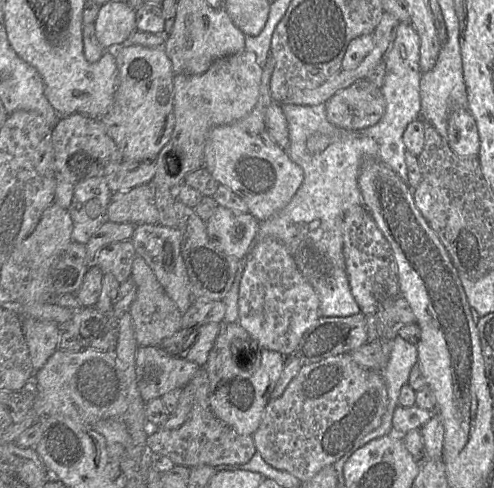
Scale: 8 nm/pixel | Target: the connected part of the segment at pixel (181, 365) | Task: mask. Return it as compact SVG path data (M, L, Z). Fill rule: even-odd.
M138 346L135 359L136 381L145 402L161 398L173 389L182 389L191 381L200 367L187 359L170 355L158 346Z

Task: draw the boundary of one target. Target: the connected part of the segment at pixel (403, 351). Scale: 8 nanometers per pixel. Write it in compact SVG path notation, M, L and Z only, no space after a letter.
M397 334L392 343L388 362L385 368L380 371L387 388L388 402L386 411L379 426L354 443L352 446L354 451L371 440L393 431L392 416L394 409L398 405L400 389L404 384L408 383L411 368L417 362L417 355L417 346Z

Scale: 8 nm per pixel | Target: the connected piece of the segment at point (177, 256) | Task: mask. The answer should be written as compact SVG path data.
M158 223L137 224L131 236L136 255L140 256L155 274L156 279L173 300L181 313L192 305L191 286L181 256L181 233L177 227L166 227Z

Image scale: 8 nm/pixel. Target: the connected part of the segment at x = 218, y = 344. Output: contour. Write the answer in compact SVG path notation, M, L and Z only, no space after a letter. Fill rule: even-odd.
M221 323L202 367L209 379L208 400L213 414L238 434L252 436L260 425L270 395L280 378L285 358L279 352L260 348L238 323ZM254 350L258 351L258 360L249 367L249 352Z

